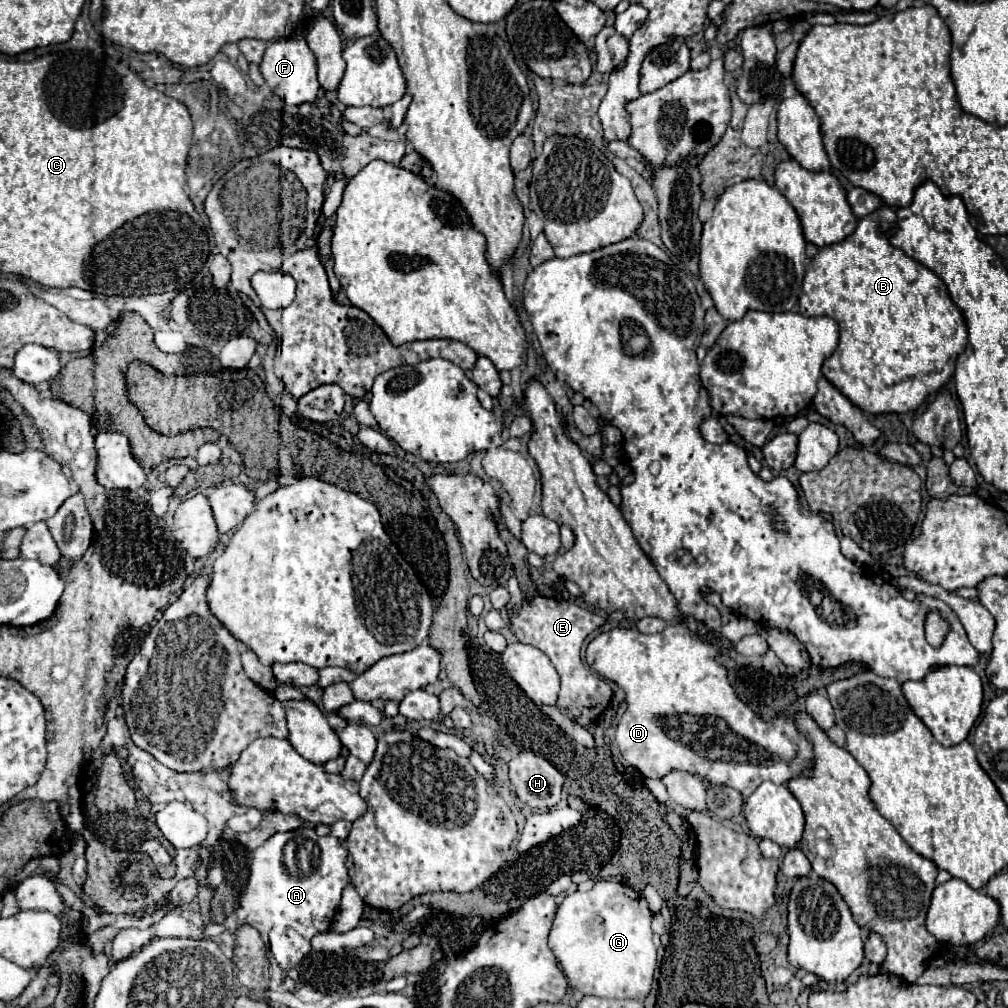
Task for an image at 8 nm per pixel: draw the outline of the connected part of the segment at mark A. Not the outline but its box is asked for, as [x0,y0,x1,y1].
[236,826,348,972]

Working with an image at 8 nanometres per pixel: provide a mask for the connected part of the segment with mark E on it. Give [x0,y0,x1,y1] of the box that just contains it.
[510,596,612,726]

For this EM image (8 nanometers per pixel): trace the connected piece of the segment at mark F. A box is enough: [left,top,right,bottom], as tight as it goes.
[260,38,320,106]

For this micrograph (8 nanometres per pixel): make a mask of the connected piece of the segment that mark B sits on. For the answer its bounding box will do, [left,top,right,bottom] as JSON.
[800,204,968,414]

